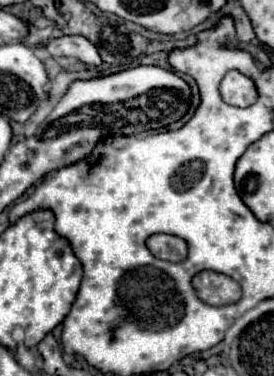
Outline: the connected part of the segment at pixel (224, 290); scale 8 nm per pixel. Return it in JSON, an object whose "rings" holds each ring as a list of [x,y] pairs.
{"rings":[[[216,271],[196,273],[192,279],[192,285],[198,299],[214,307],[232,305],[240,299],[240,285],[232,277],[216,273]]]}

